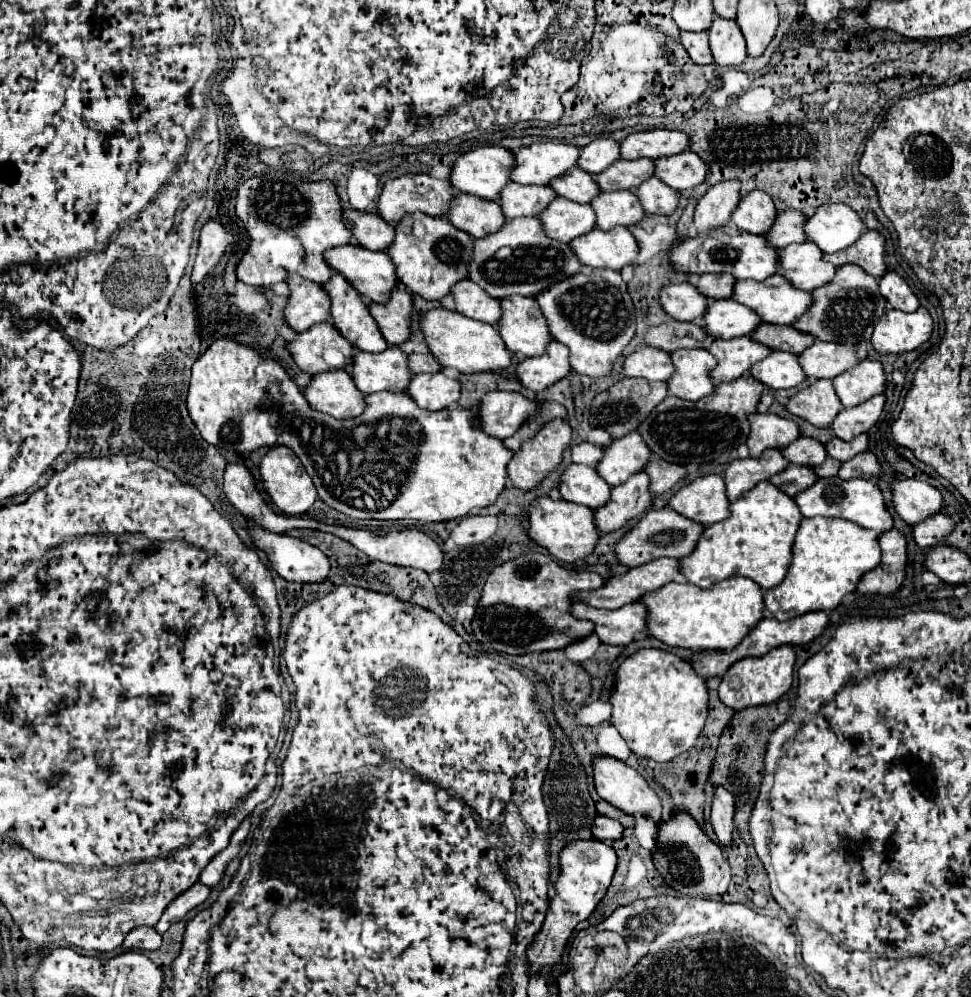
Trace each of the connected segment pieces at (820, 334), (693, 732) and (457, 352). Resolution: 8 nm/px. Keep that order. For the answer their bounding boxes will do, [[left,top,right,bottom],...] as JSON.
[[794,265,886,345],[610,649,706,761],[420,307,512,373]]

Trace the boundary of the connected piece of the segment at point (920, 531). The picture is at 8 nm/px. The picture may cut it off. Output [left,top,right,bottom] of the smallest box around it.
[912,513,954,547]

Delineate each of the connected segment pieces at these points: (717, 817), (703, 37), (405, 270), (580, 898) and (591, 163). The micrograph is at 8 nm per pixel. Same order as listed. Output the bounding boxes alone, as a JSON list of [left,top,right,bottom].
[[710,785,734,845],[680,31,714,65],[386,213,472,299],[526,839,616,977],[578,139,618,173]]

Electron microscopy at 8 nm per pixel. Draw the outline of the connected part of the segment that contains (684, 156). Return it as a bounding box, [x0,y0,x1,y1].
[654,151,708,191]

